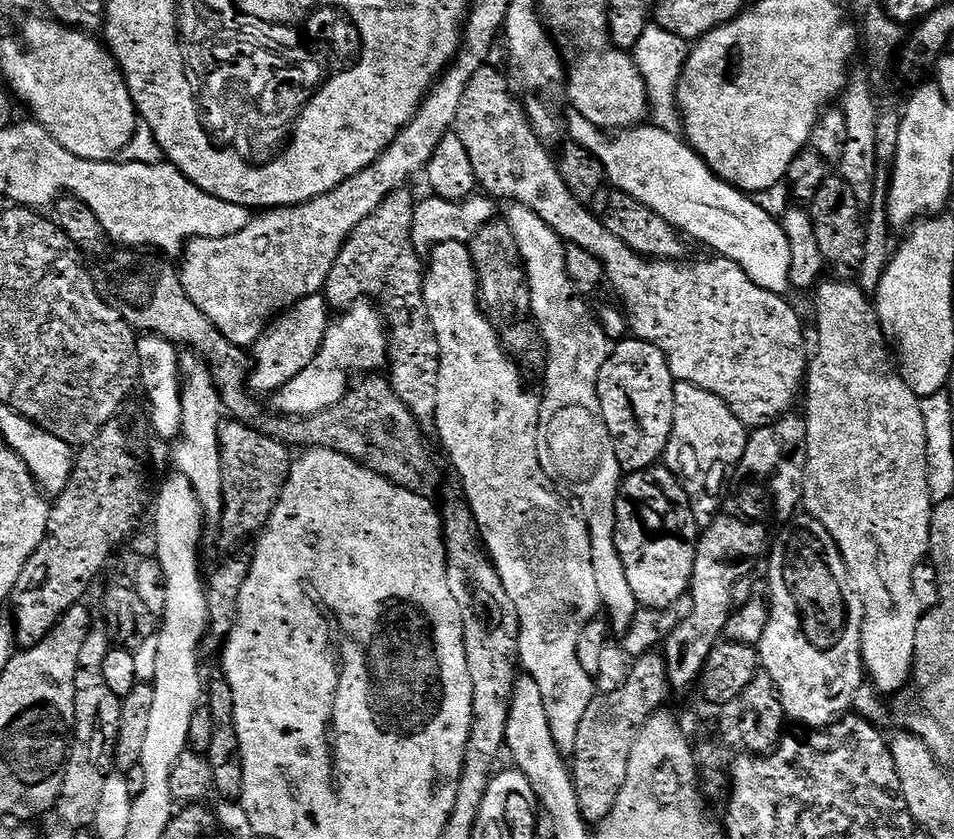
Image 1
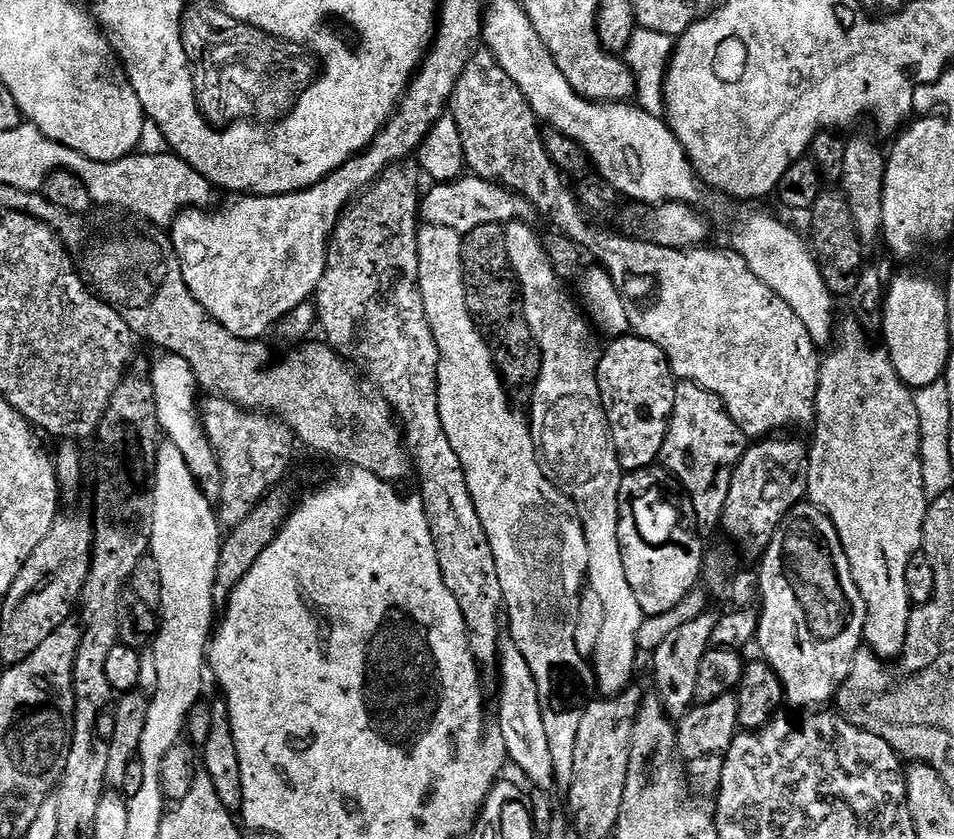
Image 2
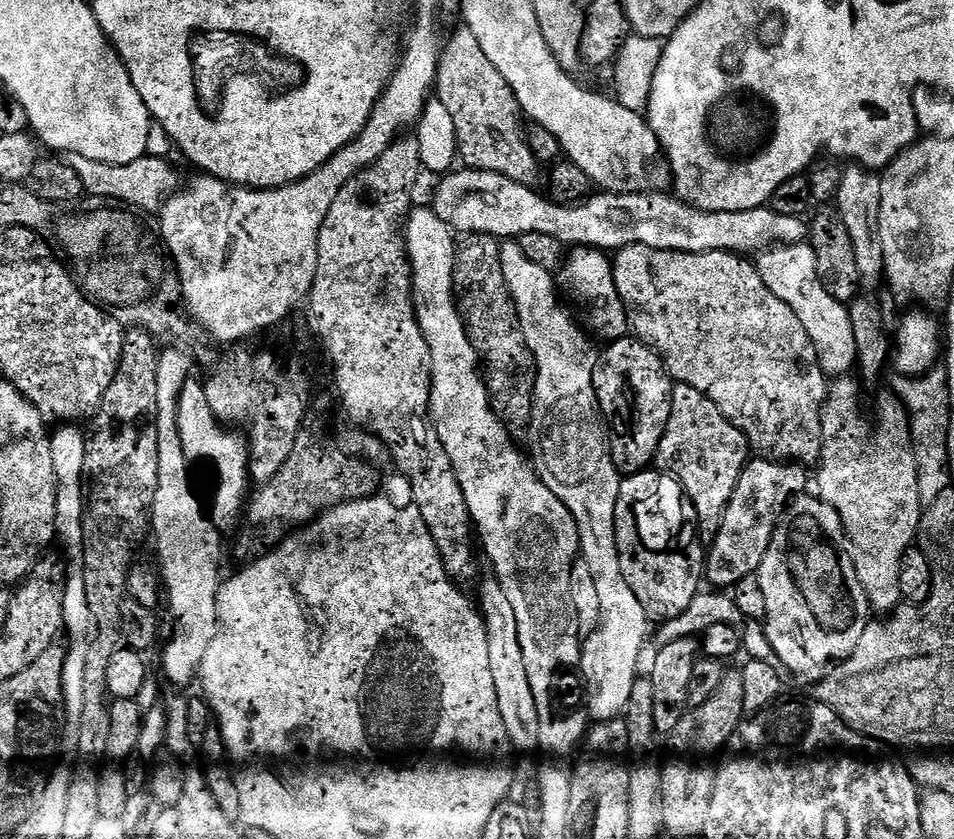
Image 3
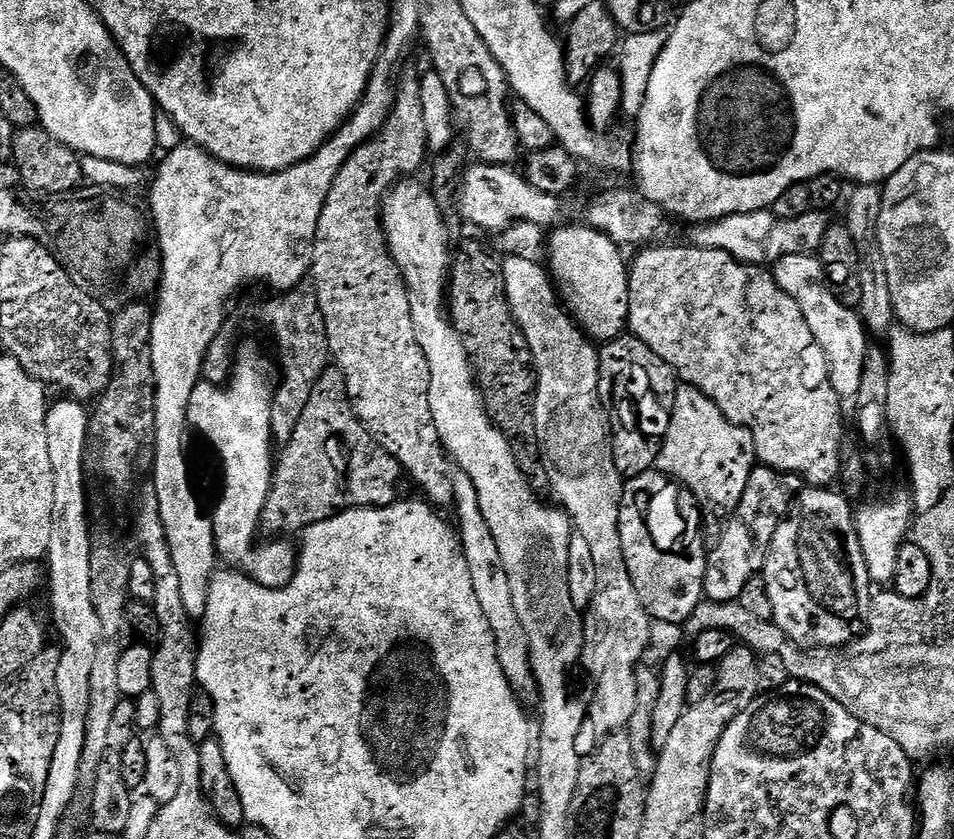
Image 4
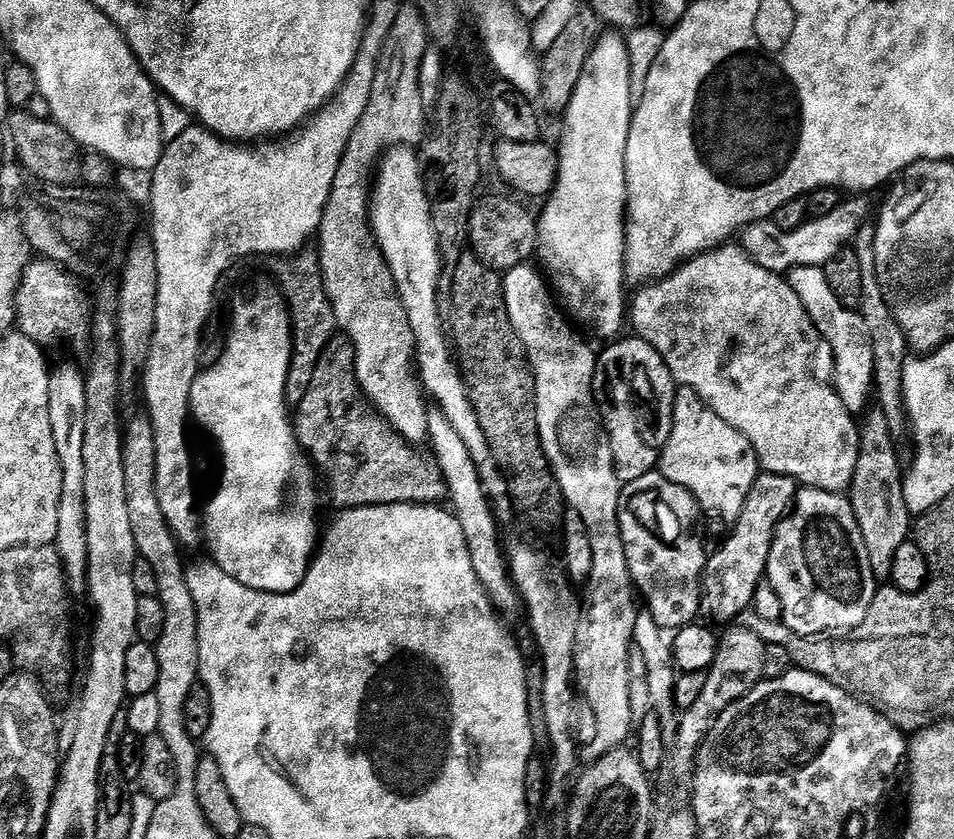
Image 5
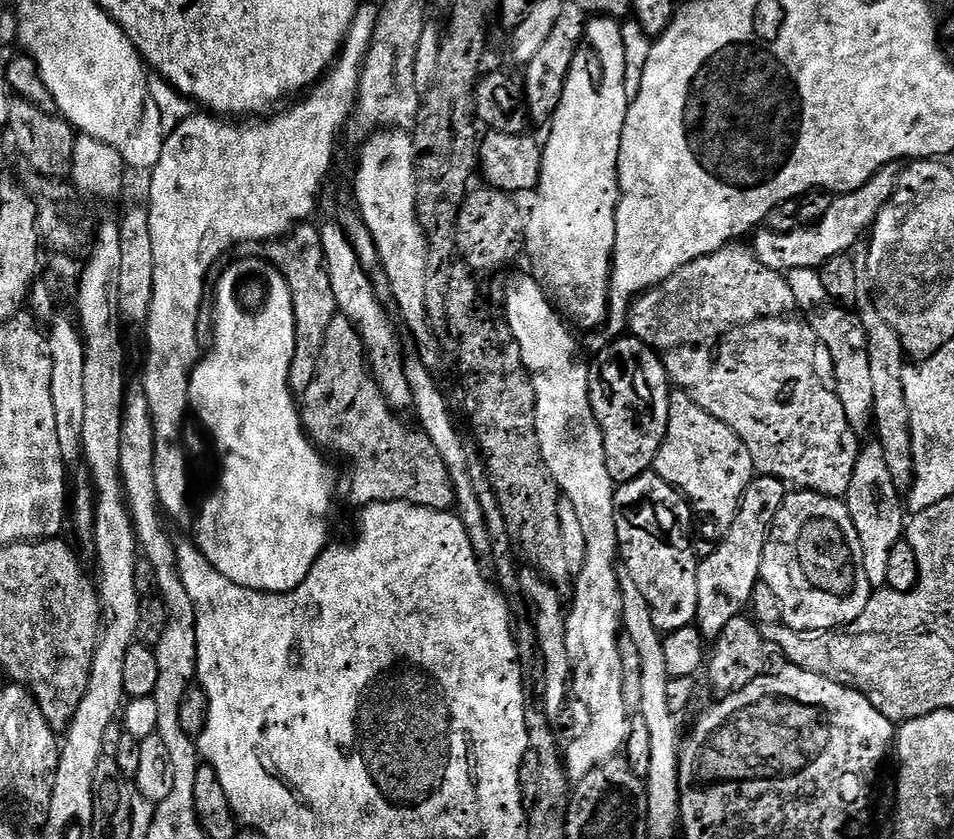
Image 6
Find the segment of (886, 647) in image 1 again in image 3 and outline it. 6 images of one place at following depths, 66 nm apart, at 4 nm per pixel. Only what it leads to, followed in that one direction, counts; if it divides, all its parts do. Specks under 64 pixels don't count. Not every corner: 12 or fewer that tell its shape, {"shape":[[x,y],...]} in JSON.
{"shape":[[831,381],[814,472],[869,605],[902,600],[921,535],[912,417]]}

